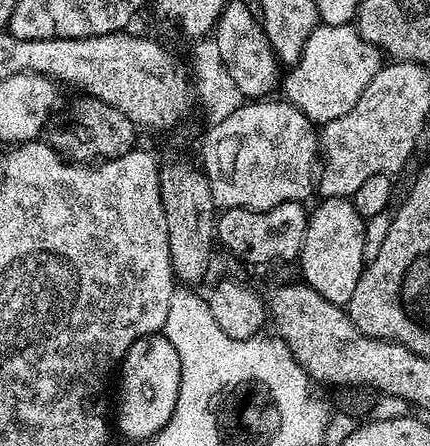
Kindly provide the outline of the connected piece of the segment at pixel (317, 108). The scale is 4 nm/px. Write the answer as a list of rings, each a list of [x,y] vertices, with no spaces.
[[[320,23],[309,34],[299,55],[299,61],[286,69],[281,80],[282,95],[297,110],[304,112],[316,125],[324,126],[345,115],[356,105],[373,76],[385,64],[378,48],[361,38],[358,28],[351,24],[329,26]]]

